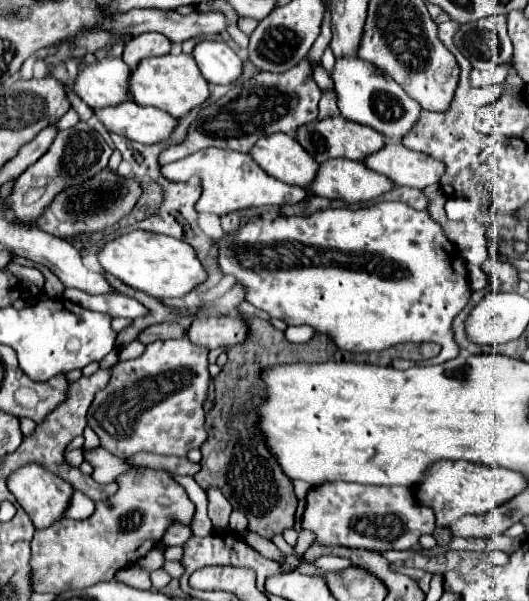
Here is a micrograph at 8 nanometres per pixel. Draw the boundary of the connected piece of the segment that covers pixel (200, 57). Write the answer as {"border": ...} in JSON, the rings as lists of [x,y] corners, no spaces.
{"border":[[[201,41],[193,57],[201,75],[213,85],[231,85],[243,73],[243,59],[225,41]]]}

